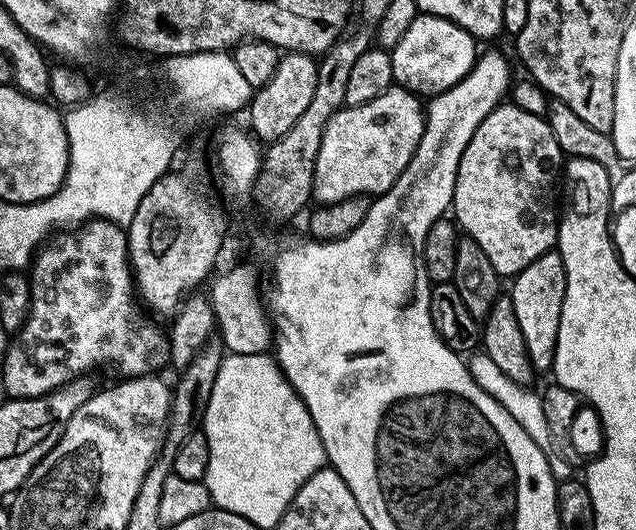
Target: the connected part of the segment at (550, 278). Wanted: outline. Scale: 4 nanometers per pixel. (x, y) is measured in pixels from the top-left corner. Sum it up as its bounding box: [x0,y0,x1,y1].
[508,249,566,371]

